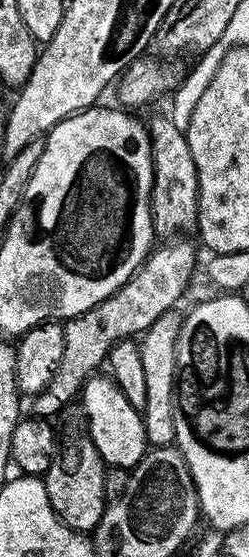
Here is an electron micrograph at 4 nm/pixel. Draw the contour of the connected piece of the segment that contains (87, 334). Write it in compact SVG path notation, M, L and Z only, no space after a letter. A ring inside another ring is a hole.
M173 239L165 244L169 245L158 244L154 248L147 260L131 275L131 279L127 279L127 283L123 283L123 287L119 287L119 291L115 291L95 307L68 318L64 322L65 344L63 346L63 360L59 362L59 368L55 370L55 376L51 378L51 383L47 383L47 387L43 387L43 391L39 391L32 398L32 416L42 419L56 418L56 413L63 412L72 401L74 404L78 400L81 388L85 386L85 382L100 370L97 368L100 365L102 368L108 362L109 353L115 347L115 343L143 335L153 326L155 319L159 319L174 308L173 304L184 295L185 288L189 285L189 279L193 275L193 268L197 265L197 253L185 242L185 239Z

